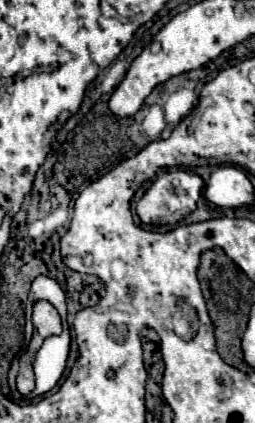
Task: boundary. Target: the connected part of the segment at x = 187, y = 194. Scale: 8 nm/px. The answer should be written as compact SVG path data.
M176 170L176 172L166 172L162 176L158 176L154 180L154 184L146 190L146 194L140 198L140 202L136 204L136 214L144 224L178 224L180 220L184 220L190 212L196 210L196 200L200 198L200 190L202 190L204 182L200 176L184 172L184 170Z

